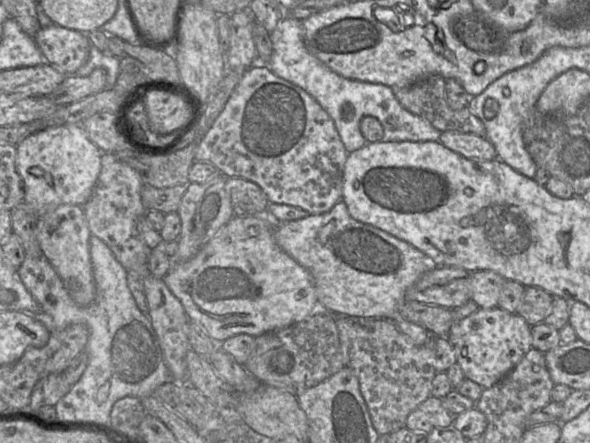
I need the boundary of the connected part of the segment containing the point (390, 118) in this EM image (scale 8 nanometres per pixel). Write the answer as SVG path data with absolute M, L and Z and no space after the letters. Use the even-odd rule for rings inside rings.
M285 16L270 33L273 44L273 53L268 67L278 77L295 84L310 94L334 121L337 132L348 154L364 147L366 139L360 131L360 122L363 117L376 118L383 127L384 142L436 142L441 132L426 120L413 115L398 102L394 89L382 85L346 79L332 71L314 55L304 43L303 21L292 16ZM343 105L352 106L352 119L343 119L341 109Z

